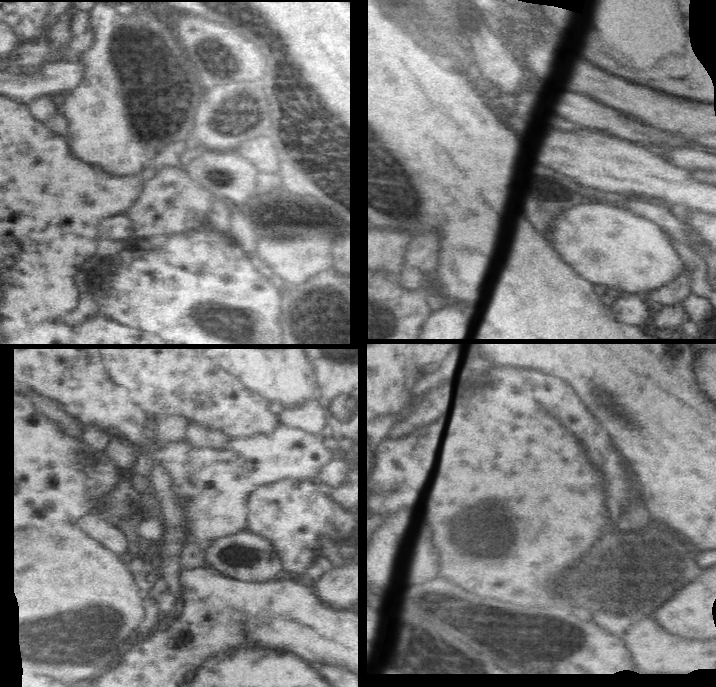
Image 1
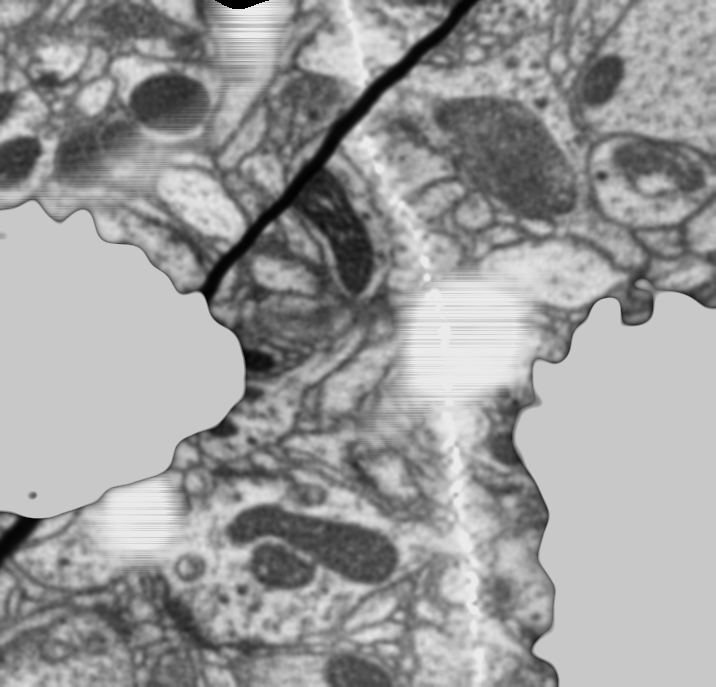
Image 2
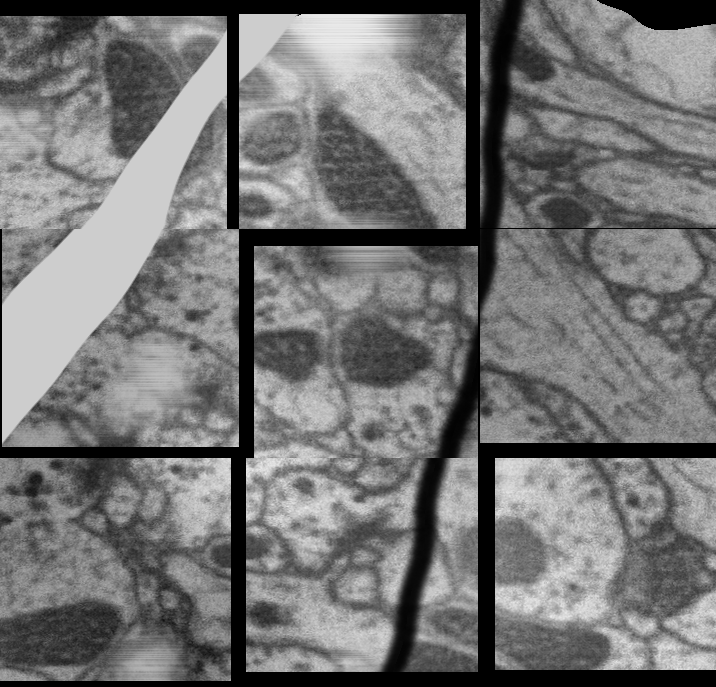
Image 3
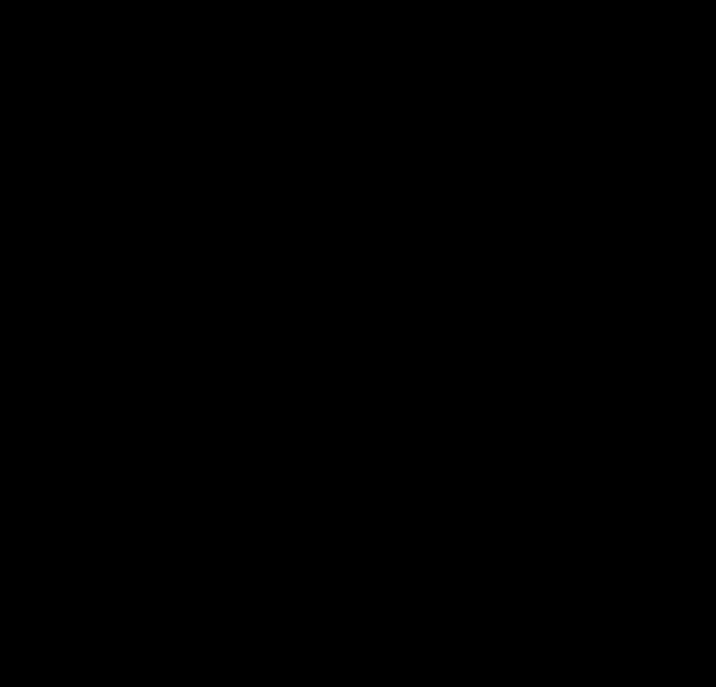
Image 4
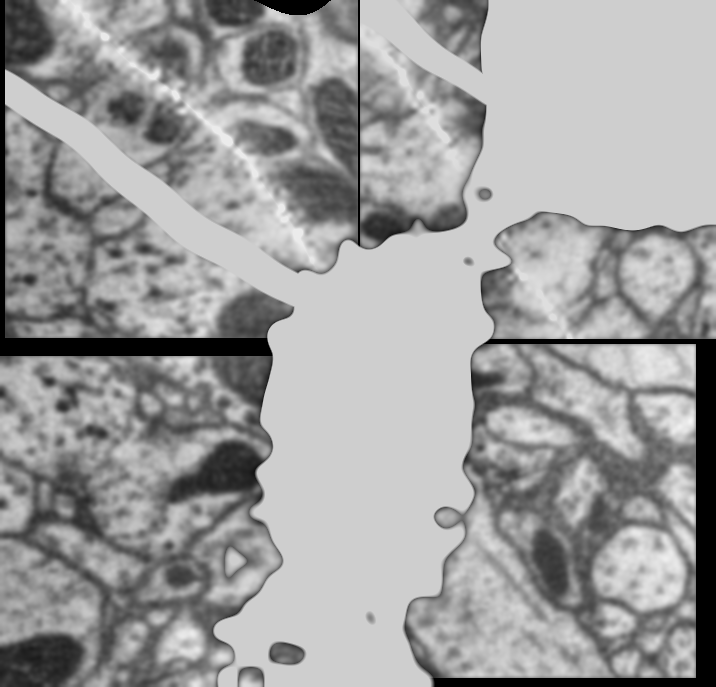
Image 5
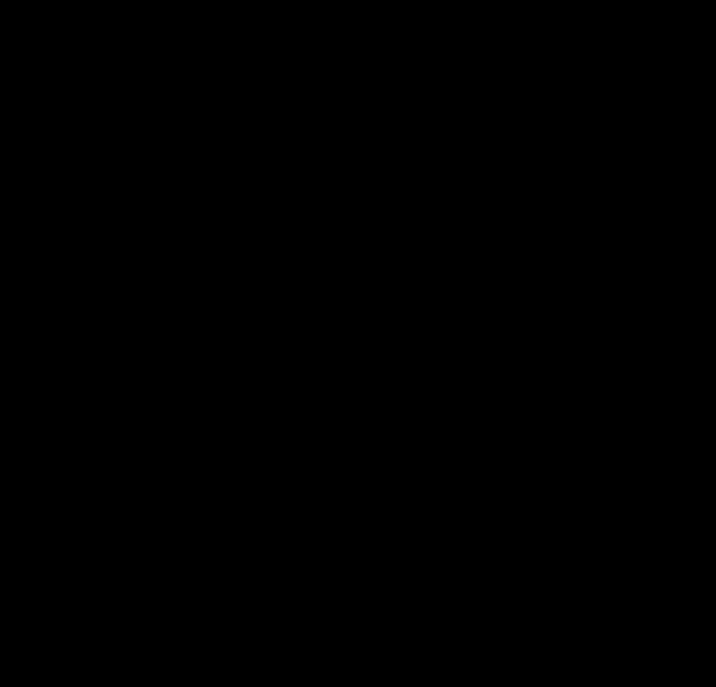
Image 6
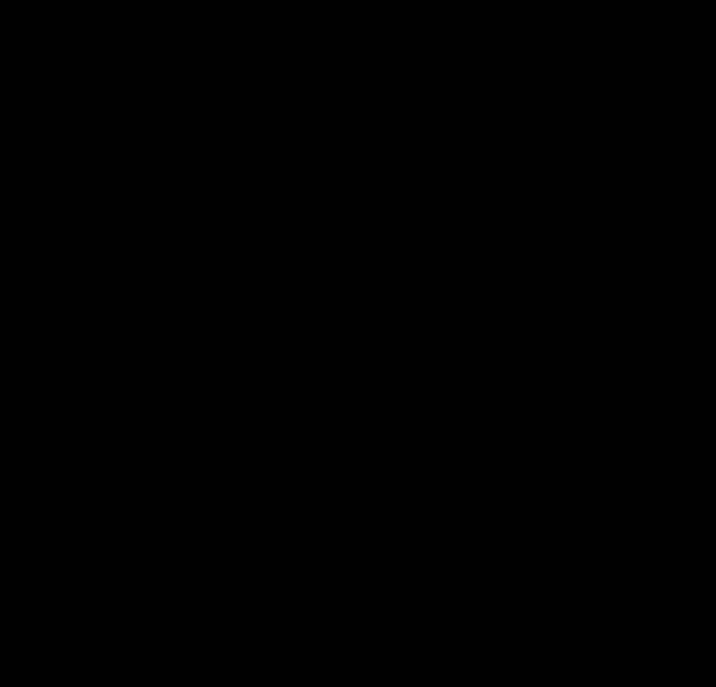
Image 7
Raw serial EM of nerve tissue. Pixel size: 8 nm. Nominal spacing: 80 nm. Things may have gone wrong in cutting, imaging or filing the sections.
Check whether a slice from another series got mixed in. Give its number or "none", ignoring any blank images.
2

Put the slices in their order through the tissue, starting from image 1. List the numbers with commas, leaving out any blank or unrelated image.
1, 3, 5

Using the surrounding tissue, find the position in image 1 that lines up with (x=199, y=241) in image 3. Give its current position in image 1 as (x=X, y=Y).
(x=160, y=236)

